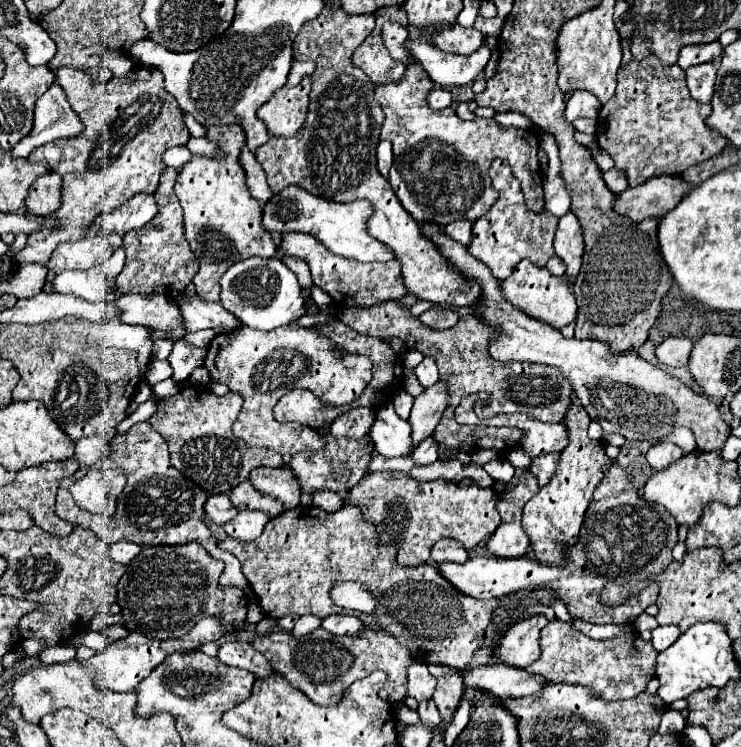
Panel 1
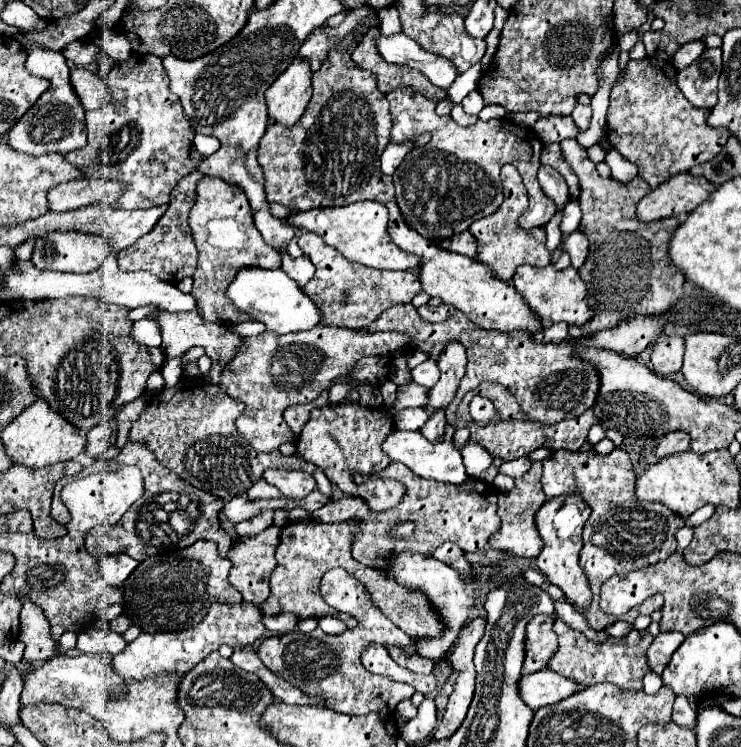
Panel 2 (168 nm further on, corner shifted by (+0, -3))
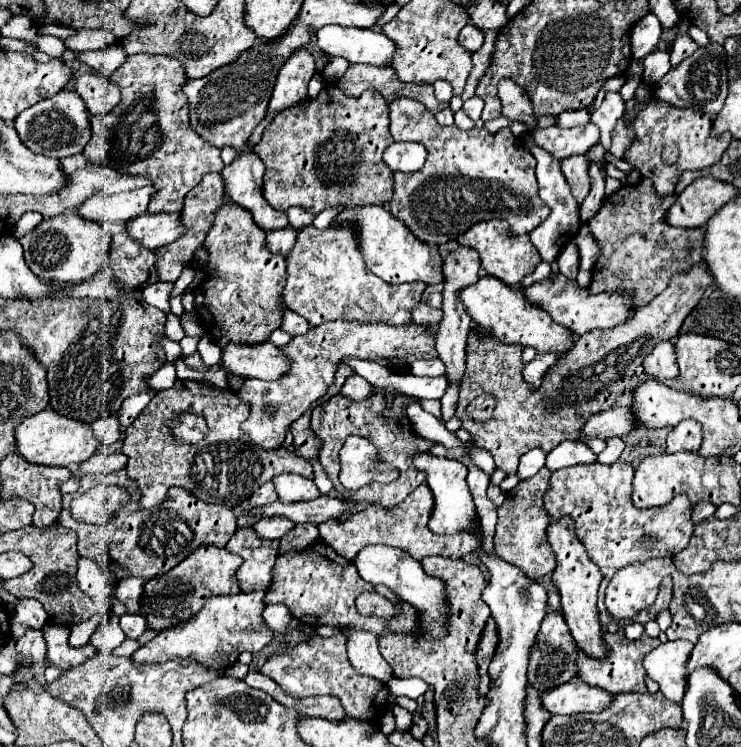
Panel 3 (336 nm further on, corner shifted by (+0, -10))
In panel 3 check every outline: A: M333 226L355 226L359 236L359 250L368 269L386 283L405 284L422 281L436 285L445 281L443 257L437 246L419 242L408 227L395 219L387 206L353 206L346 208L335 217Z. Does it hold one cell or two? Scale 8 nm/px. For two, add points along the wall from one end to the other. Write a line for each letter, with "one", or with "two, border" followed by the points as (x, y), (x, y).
A: one

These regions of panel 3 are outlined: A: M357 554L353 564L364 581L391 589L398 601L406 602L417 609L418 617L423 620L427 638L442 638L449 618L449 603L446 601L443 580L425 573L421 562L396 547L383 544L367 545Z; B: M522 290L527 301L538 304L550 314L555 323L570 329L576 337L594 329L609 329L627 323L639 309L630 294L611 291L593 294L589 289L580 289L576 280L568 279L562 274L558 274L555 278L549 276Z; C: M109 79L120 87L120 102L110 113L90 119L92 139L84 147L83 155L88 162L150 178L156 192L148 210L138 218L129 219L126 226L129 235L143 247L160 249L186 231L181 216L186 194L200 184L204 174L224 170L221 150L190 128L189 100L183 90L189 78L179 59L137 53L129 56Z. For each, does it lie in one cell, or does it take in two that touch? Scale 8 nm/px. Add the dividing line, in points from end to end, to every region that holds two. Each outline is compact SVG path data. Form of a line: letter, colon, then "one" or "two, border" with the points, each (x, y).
A: one
B: one
C: two, border (147, 212), (164, 211), (180, 212)

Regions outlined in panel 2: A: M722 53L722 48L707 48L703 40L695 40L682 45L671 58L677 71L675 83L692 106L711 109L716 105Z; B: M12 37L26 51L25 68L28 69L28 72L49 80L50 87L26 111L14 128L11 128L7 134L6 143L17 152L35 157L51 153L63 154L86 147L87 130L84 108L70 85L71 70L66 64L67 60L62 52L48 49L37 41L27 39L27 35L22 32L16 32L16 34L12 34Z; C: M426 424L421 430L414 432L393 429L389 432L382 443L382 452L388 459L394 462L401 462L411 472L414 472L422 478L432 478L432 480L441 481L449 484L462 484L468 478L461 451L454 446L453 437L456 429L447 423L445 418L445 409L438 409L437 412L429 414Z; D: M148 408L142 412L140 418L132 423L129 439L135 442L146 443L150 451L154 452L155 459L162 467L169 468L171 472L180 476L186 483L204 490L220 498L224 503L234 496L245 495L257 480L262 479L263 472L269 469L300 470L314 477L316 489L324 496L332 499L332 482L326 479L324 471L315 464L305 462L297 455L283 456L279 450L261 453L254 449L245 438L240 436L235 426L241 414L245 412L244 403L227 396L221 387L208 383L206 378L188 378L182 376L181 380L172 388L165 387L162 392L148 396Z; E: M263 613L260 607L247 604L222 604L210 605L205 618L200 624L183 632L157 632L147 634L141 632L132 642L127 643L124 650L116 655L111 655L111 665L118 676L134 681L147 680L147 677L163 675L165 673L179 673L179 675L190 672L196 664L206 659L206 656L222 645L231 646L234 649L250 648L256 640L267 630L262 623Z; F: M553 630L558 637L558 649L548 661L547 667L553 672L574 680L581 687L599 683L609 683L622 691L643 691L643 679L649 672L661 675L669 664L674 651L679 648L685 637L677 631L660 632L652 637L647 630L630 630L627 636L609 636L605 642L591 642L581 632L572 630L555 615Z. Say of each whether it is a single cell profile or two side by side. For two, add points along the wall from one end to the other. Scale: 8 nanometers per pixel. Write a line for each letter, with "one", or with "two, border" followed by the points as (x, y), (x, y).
A: two, border (707, 49), (688, 65), (677, 71)
B: one
C: two, border (447, 423), (444, 435), (433, 443), (420, 430)
D: one
E: one
F: two, border (653, 637), (646, 650), (647, 663), (652, 671)

